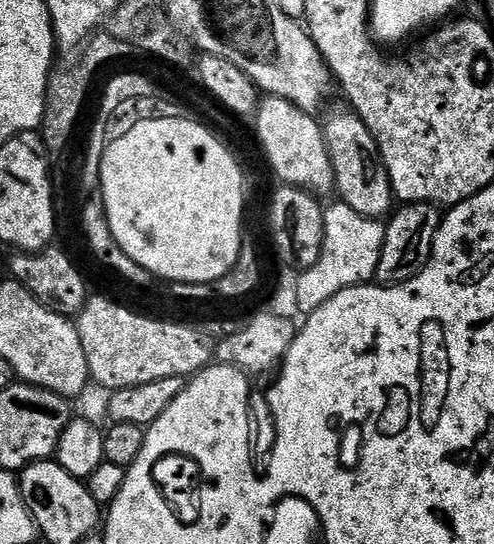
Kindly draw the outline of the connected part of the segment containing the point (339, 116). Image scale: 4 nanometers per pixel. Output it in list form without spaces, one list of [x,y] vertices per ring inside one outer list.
[[[350,109],[335,111],[326,120],[322,120],[323,143],[329,153],[329,161],[333,165],[333,177],[335,185],[333,188],[338,202],[349,205],[361,217],[382,220],[392,214],[397,200],[391,192],[391,182],[387,176],[387,170],[379,157],[375,146],[373,133],[361,121],[361,117]]]

